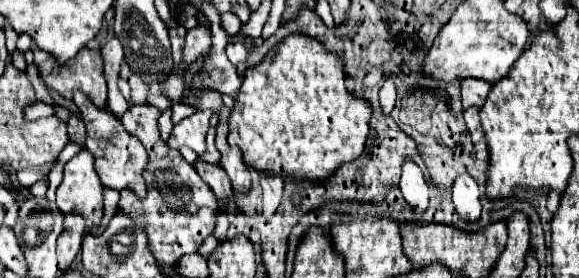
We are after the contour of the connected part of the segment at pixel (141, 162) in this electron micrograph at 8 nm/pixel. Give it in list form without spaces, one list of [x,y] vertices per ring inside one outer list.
[[[81,92],[73,94],[73,102],[81,110],[85,130],[87,130],[83,148],[89,150],[95,158],[97,176],[101,178],[101,186],[111,188],[111,190],[119,190],[119,192],[127,188],[127,190],[133,190],[143,200],[147,196],[147,186],[143,180],[143,170],[147,166],[147,152],[141,146],[141,142],[137,138],[133,138],[131,134],[127,134],[123,124],[119,122],[119,118],[115,118],[109,110],[95,108],[89,102],[89,98],[85,98],[85,94],[81,94]]]

